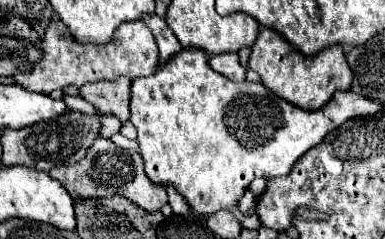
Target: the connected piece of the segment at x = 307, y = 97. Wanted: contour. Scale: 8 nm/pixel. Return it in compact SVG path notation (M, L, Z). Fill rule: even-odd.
M266 27L260 29L252 45L248 67L260 75L262 85L274 95L308 111L324 107L336 91L346 91L352 83L352 71L344 59L342 47L328 47L320 51L316 59L304 59L304 55L292 51L292 47L288 47L276 31L268 31Z

